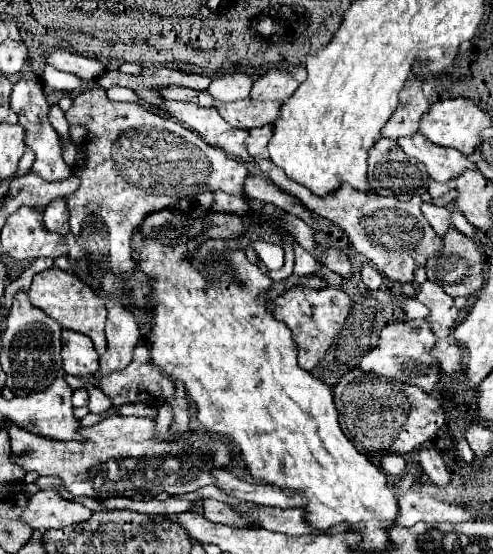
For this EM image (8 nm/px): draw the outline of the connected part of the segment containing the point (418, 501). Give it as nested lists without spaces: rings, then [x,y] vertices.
[[[402,491],[398,495],[398,515],[394,519],[400,527],[412,527],[418,521],[424,523],[462,523],[476,521],[464,507],[446,505],[426,495],[424,491]]]

